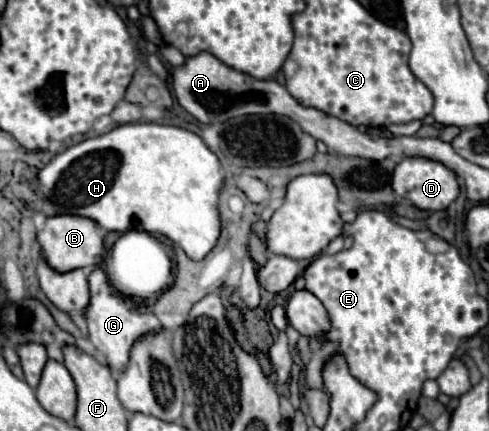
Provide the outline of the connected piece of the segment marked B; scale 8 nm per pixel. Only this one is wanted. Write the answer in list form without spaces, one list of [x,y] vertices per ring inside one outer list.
[[[71,214],[49,216],[45,222],[45,228],[37,234],[37,242],[39,242],[47,262],[59,272],[101,264],[103,256],[105,256],[103,230],[91,218],[85,218],[85,216],[71,216]]]

